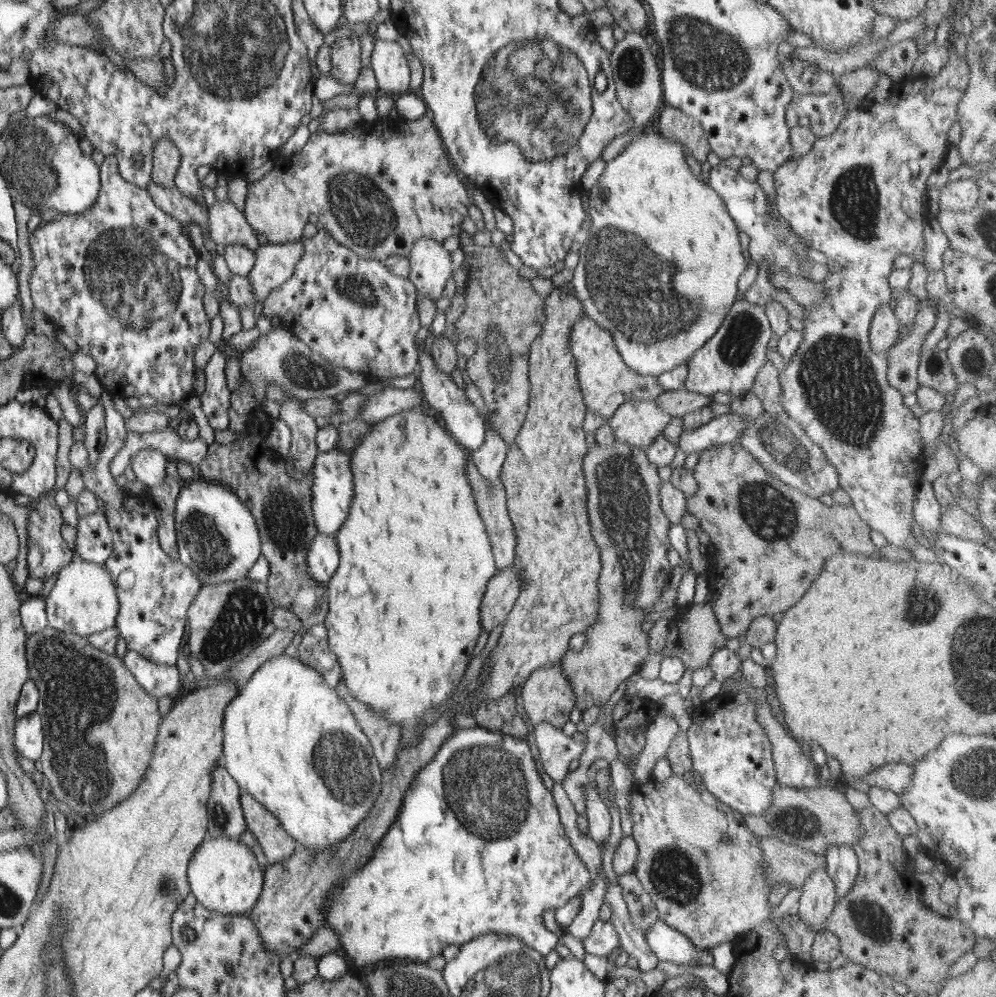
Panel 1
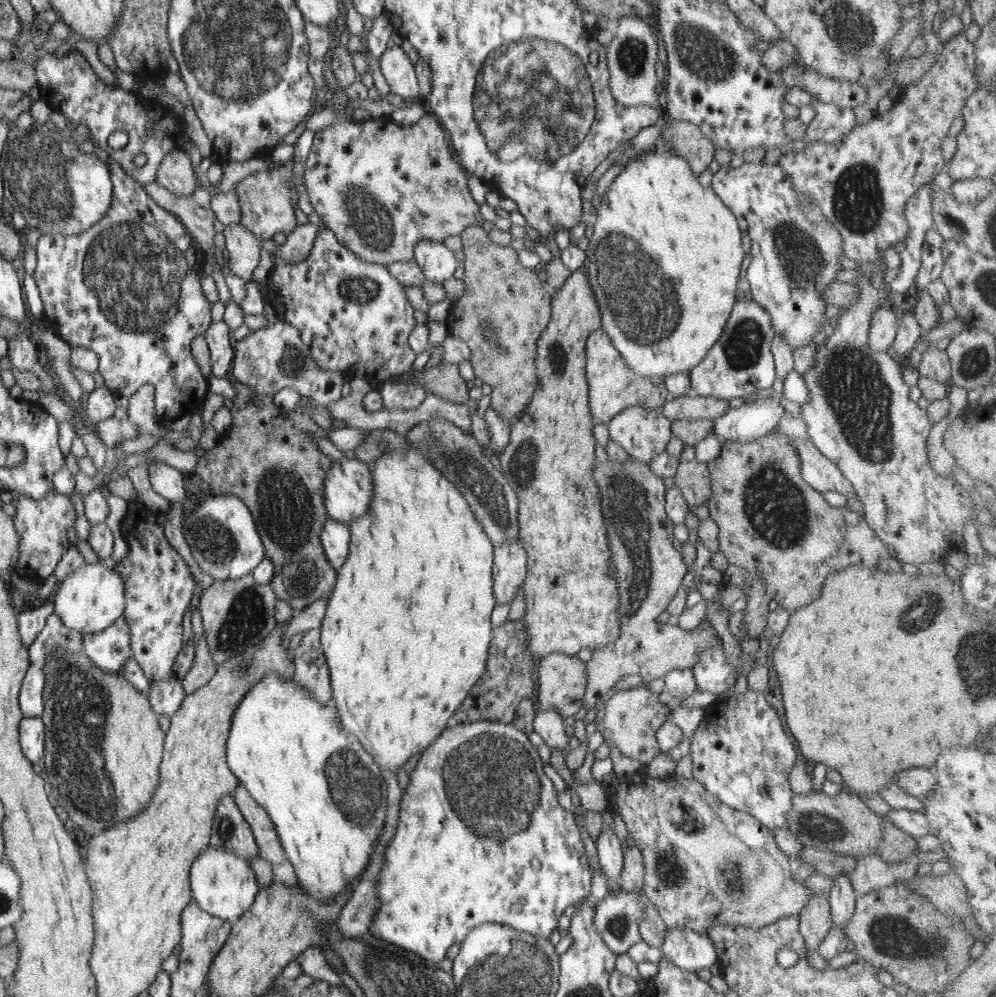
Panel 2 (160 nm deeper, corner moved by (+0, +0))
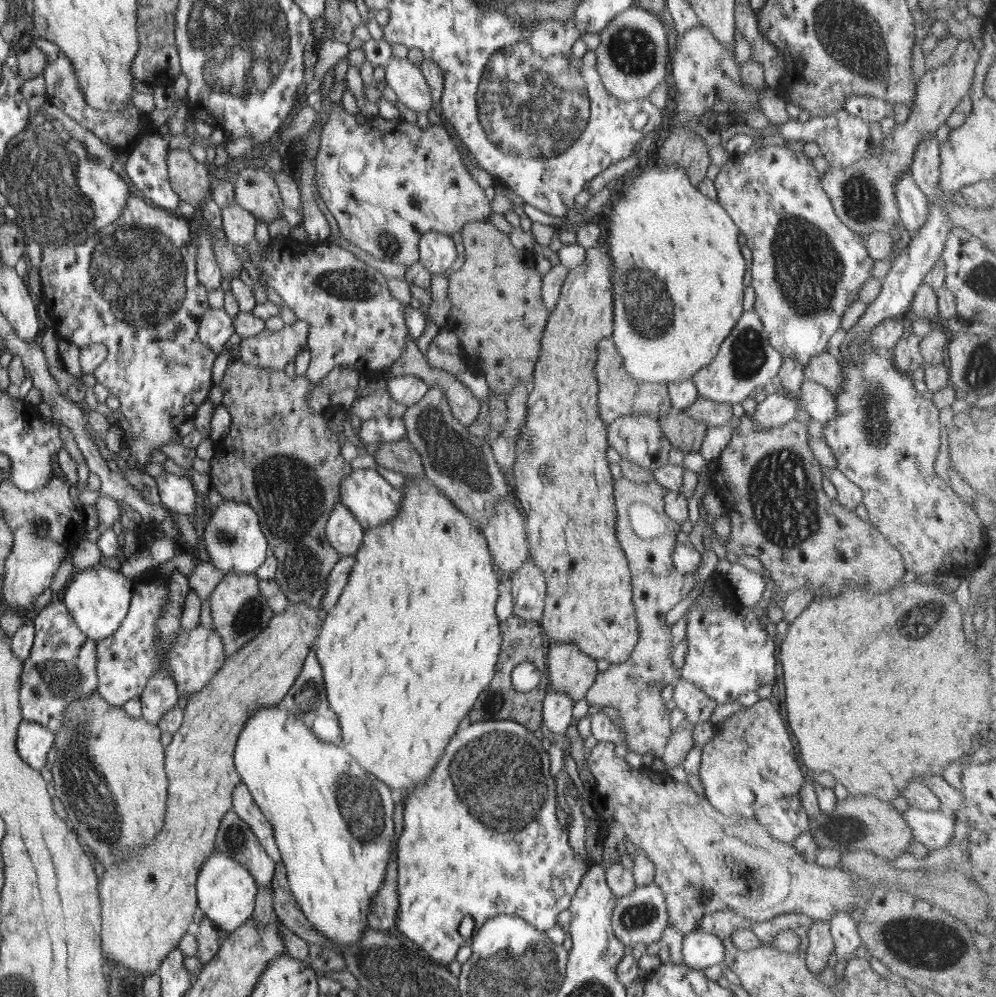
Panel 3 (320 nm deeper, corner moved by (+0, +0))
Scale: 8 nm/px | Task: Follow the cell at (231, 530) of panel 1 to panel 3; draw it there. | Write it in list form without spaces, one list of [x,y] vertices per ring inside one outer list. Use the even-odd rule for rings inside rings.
[[[222,501],[214,507],[210,523],[204,529],[204,539],[200,546],[208,552],[210,561],[225,575],[254,573],[266,560],[270,548],[266,535],[262,532],[257,512],[247,504],[234,501]]]

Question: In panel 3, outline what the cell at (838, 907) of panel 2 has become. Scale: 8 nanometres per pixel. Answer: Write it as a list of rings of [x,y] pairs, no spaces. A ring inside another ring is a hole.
[[[835,912],[829,922],[835,943],[835,953],[840,960],[850,960],[862,945],[856,923],[847,912]]]

